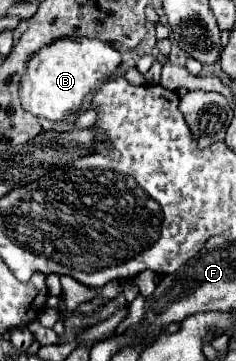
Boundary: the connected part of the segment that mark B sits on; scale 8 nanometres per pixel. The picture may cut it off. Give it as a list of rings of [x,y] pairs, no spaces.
[[[59,39],[39,49],[27,63],[27,71],[19,85],[21,105],[37,119],[63,121],[67,115],[79,111],[83,99],[93,91],[93,87],[101,87],[101,83],[111,79],[119,65],[121,53],[103,41]]]

